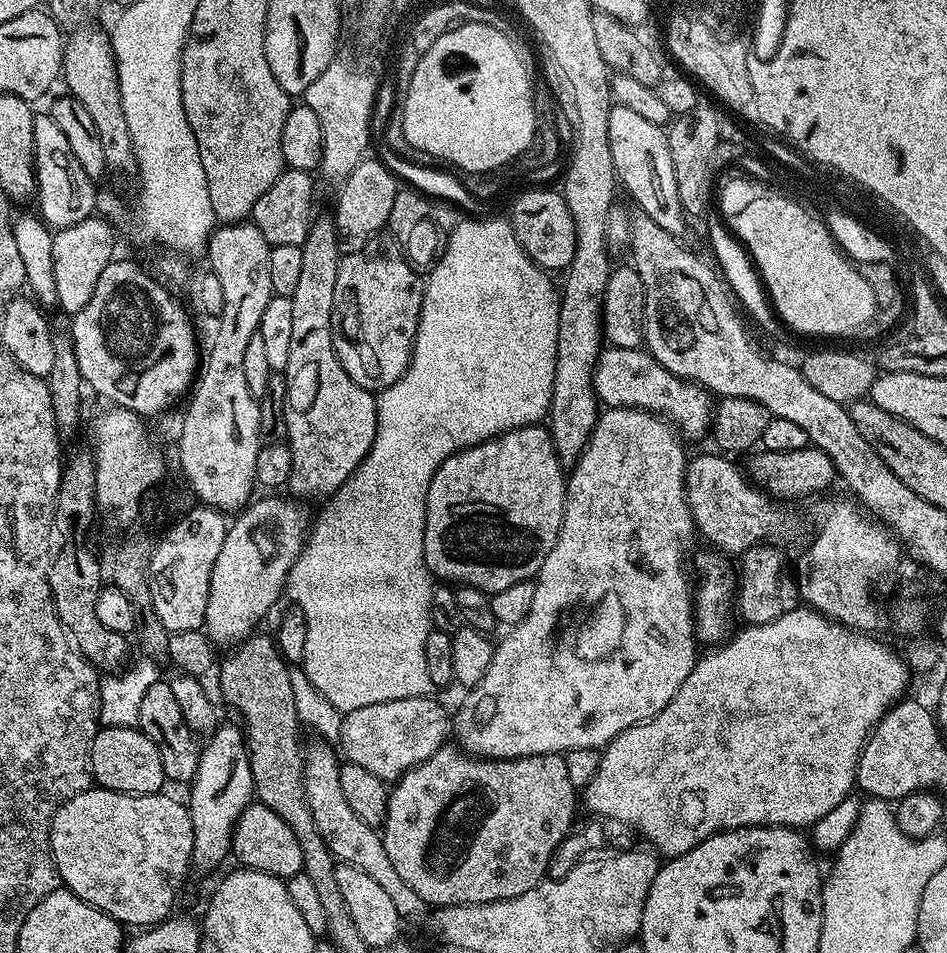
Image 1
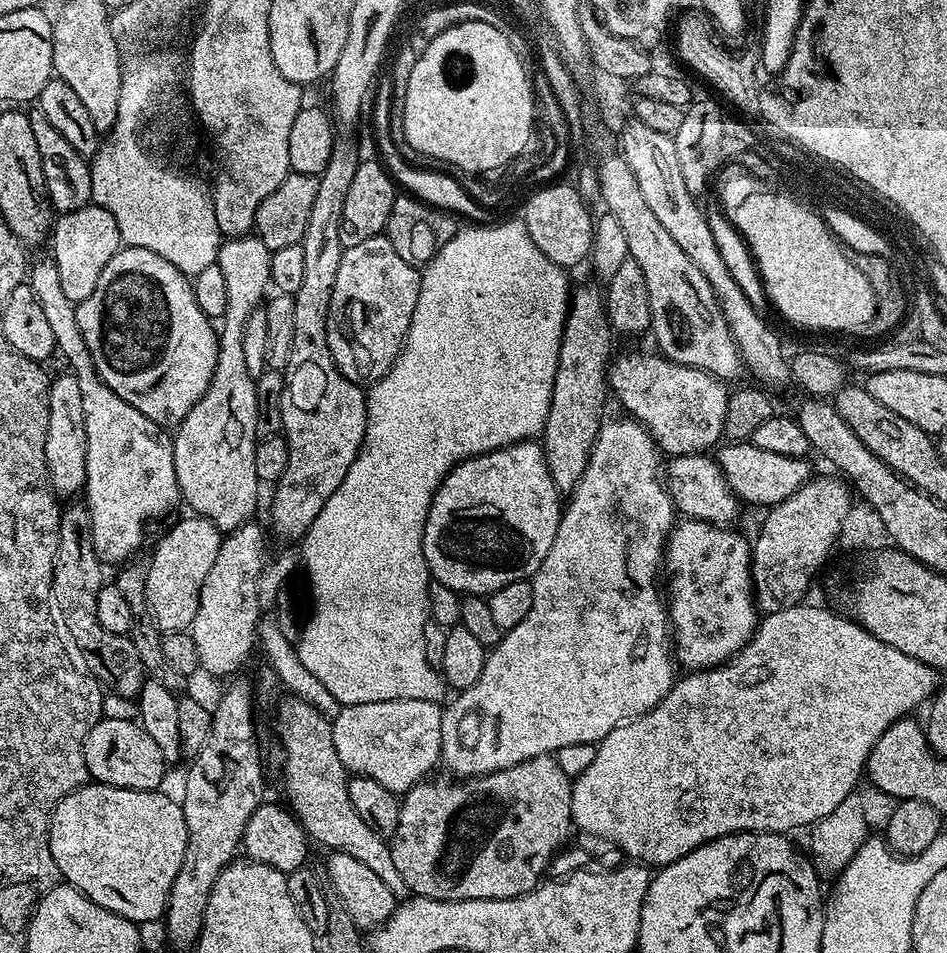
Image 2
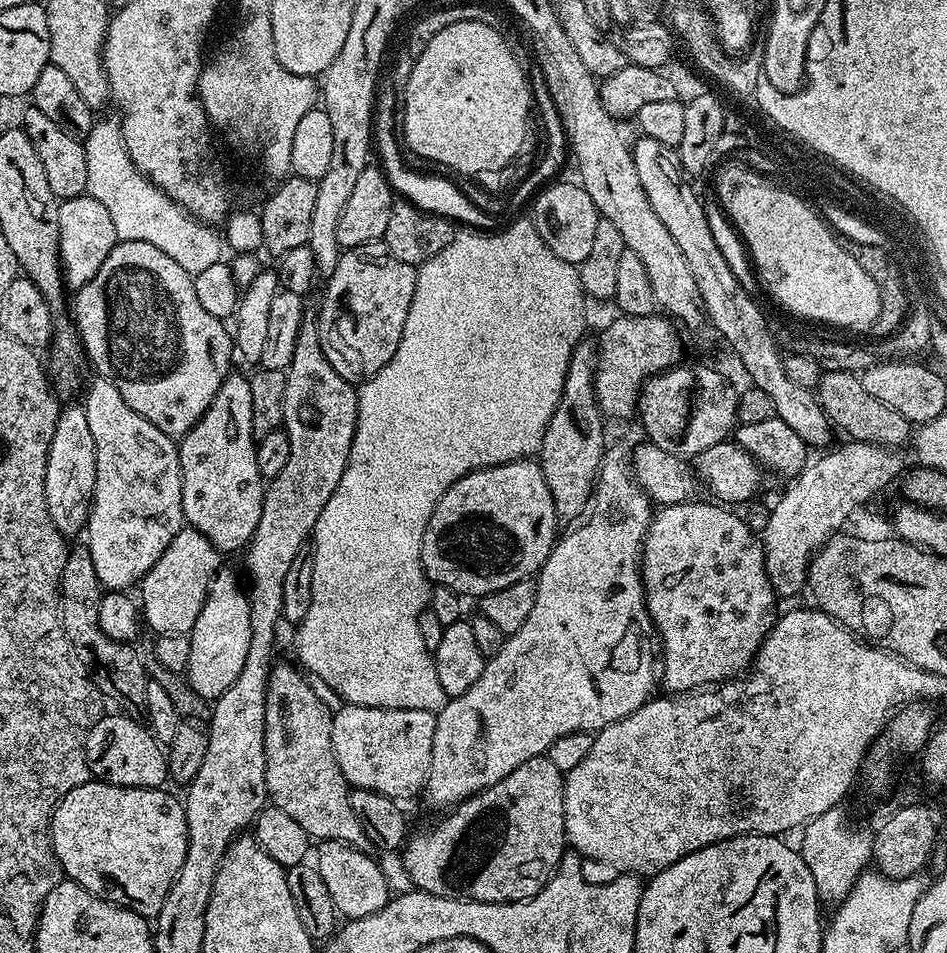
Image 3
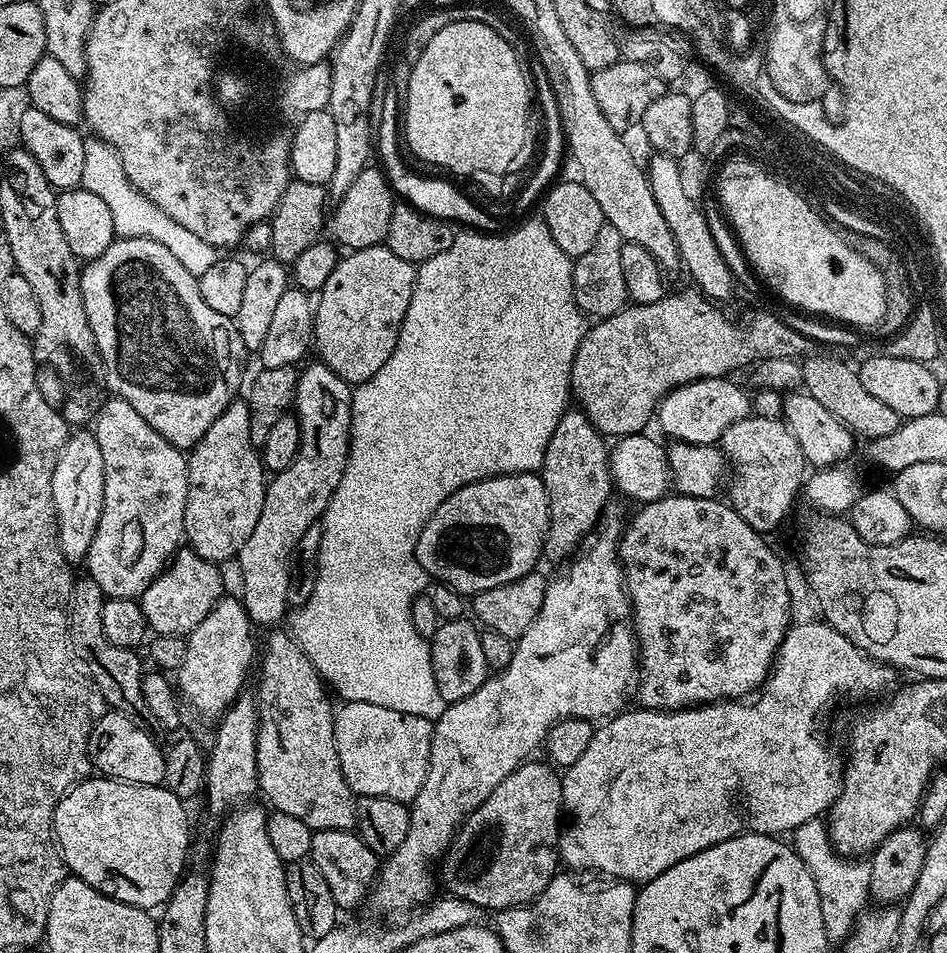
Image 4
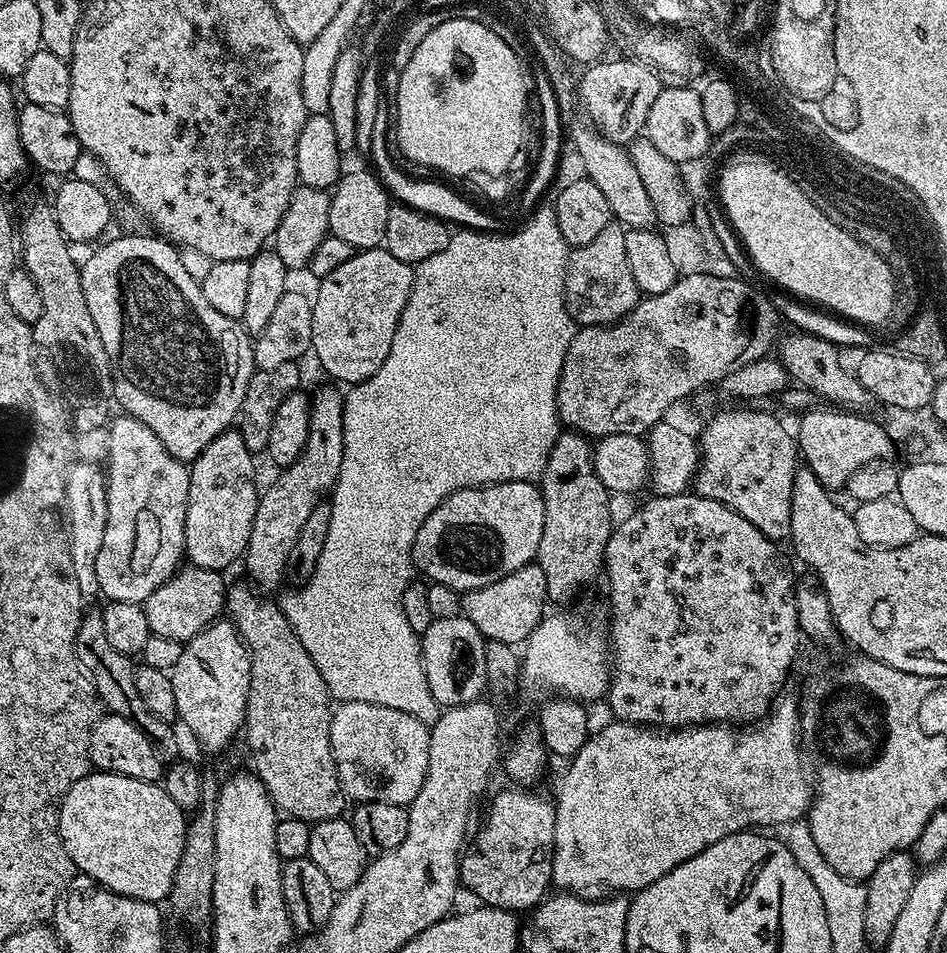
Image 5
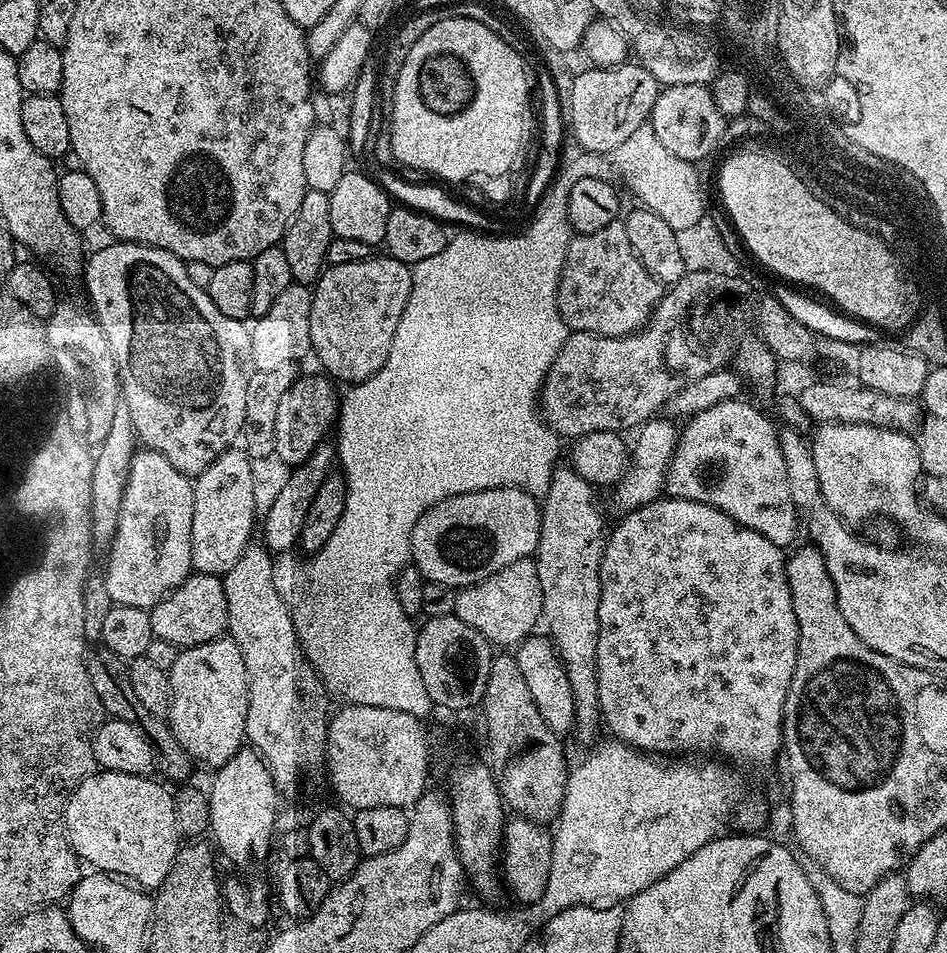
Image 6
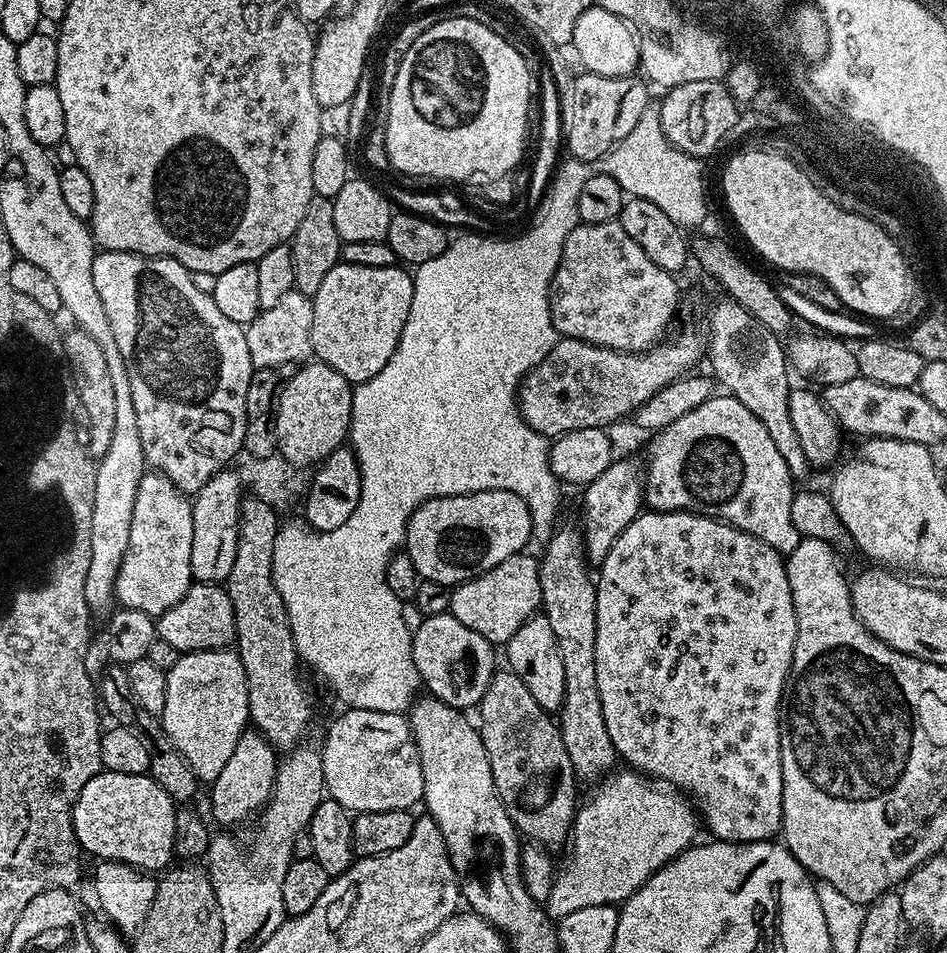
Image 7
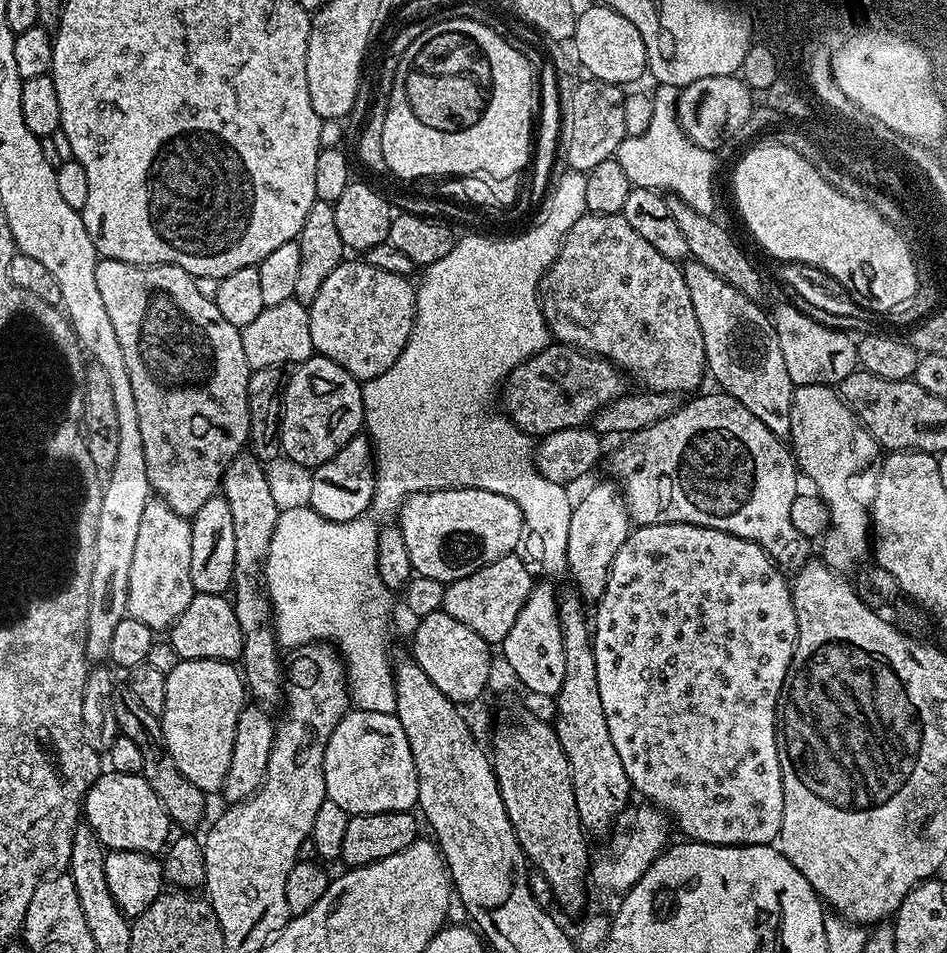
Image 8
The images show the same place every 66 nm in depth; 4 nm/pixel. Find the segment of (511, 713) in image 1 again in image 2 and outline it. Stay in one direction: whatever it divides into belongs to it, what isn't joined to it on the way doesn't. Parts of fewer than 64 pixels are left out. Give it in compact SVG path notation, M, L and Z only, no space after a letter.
M609 419L601 427L598 438L594 442L594 450L586 464L582 478L577 482L567 499L563 509L558 534L554 534L554 546L550 546L550 554L542 558L542 566L538 566L535 576L531 577L534 590L534 606L530 606L530 614L518 622L518 626L507 629L501 635L499 642L485 655L484 669L478 674L478 682L474 686L463 689L452 705L444 708L442 718L442 746L440 758L443 767L448 767L456 778L479 778L488 776L491 772L506 770L518 762L526 762L535 756L547 756L556 753L562 746L575 744L596 744L610 730L619 724L627 724L629 720L646 714L672 689L678 679L678 668L674 663L674 652L670 647L670 617L666 607L662 588L656 585L656 575L662 572L664 549L672 534L674 521L678 513L672 503L665 481L662 479L662 451L656 439L649 434L648 429L637 420Z

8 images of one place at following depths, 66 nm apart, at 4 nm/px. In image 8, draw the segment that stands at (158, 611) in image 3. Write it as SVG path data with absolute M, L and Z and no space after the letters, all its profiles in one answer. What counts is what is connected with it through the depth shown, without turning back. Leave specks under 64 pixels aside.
M195 593L190 606L186 606L173 622L170 643L181 660L239 661L244 649L244 635L242 626L238 626L238 614L234 614L231 599L224 594Z

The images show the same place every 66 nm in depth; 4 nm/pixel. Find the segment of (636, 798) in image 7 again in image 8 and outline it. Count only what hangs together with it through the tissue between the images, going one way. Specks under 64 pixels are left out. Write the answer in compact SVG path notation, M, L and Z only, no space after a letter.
M643 806L632 816L628 829L612 844L608 844L590 860L590 884L593 889L601 888L604 892L623 894L634 887L646 874L646 870L669 847L668 828L670 820L665 813L655 806Z

